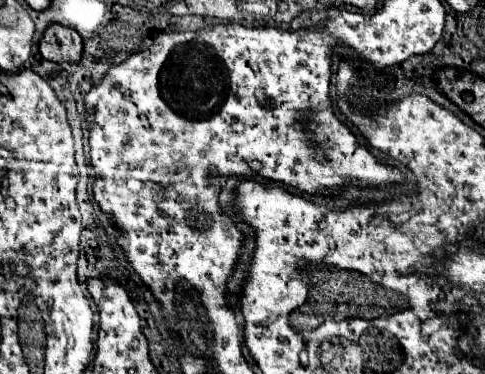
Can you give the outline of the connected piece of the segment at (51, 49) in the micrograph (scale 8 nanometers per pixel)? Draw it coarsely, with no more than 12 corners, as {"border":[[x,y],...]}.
{"border":[[51,24],[39,42],[45,60],[75,64],[83,38]]}

